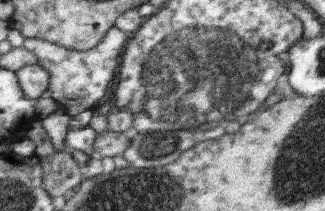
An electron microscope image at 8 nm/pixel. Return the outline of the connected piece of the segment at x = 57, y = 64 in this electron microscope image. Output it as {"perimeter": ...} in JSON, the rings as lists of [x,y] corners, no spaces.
{"perimeter":[[[115,26],[94,49],[69,50],[40,38],[27,38],[24,48],[36,54],[40,66],[50,74],[49,88],[52,89],[53,98],[66,108],[68,114],[76,116],[84,110],[95,110],[96,104],[104,101],[104,96],[108,94],[108,88],[114,82],[116,72],[120,68],[120,56],[123,56],[122,52],[131,38],[132,34]]]}

